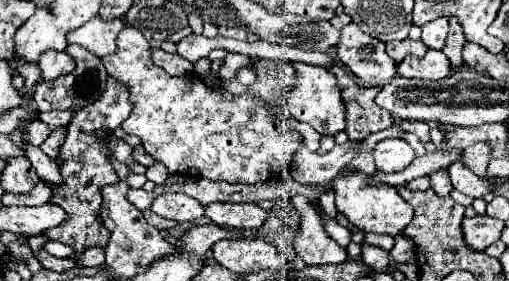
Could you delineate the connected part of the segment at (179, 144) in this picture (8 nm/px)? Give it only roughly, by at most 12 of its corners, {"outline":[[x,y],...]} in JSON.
{"outline":[[124,26],[106,72],[122,124],[168,172],[284,180],[296,70],[260,60],[242,96],[170,76]]}

